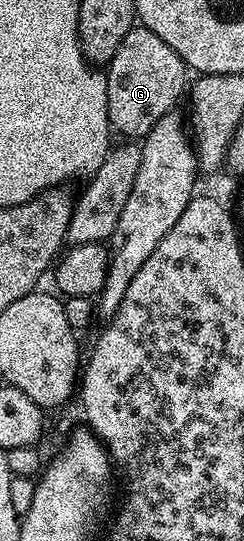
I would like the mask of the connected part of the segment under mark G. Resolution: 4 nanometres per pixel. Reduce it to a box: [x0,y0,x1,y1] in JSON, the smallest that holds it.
[105,25,187,137]

